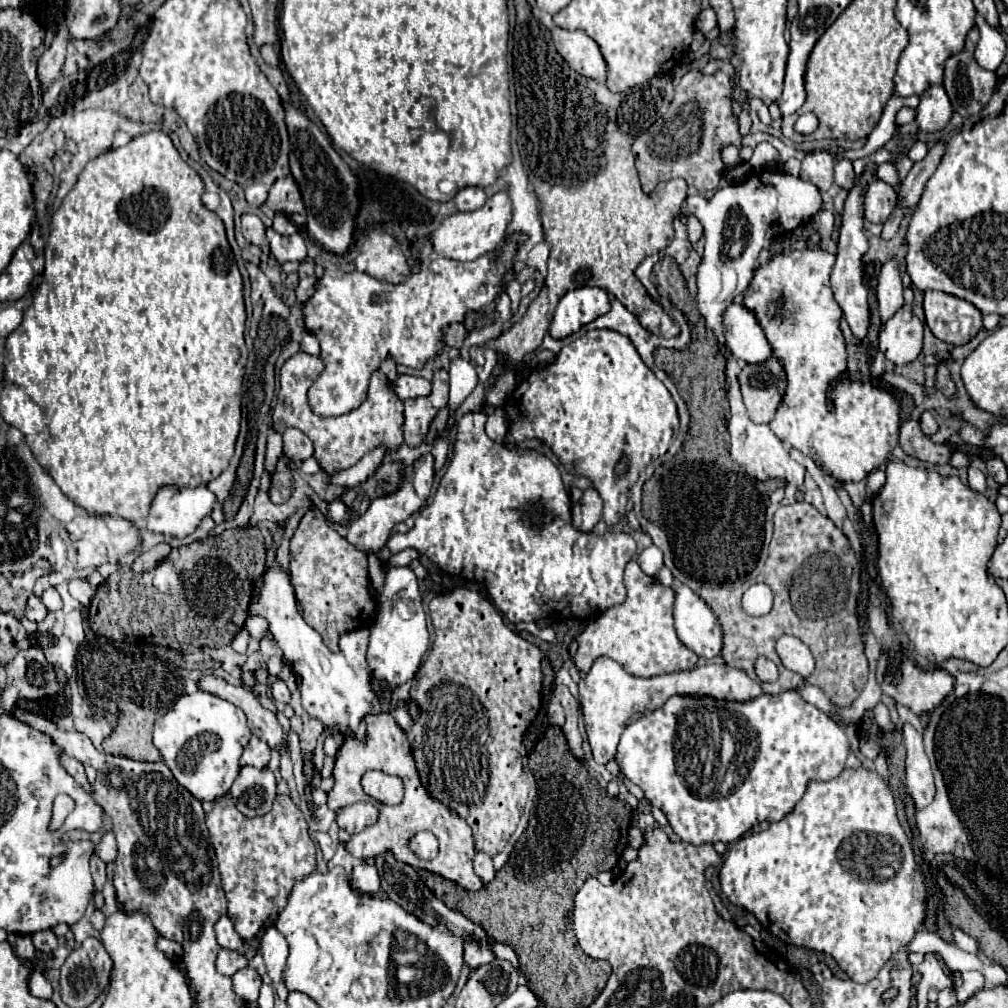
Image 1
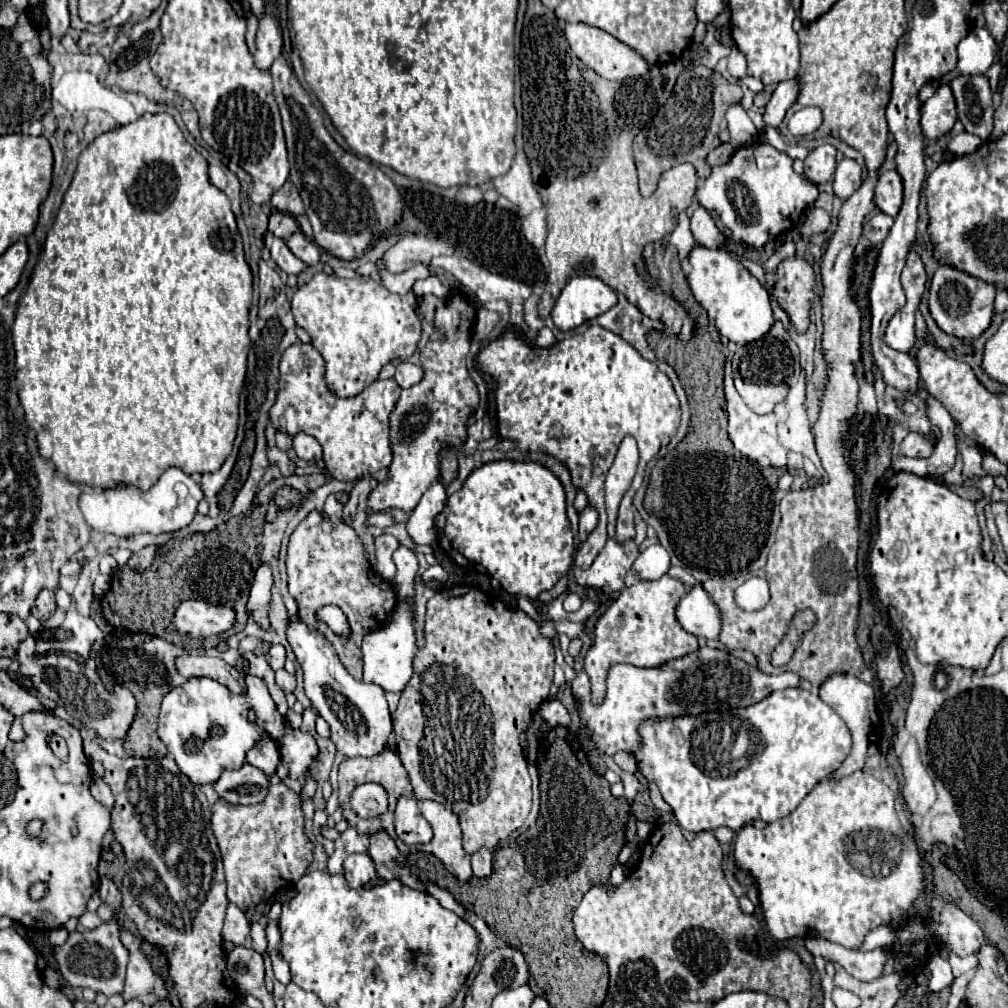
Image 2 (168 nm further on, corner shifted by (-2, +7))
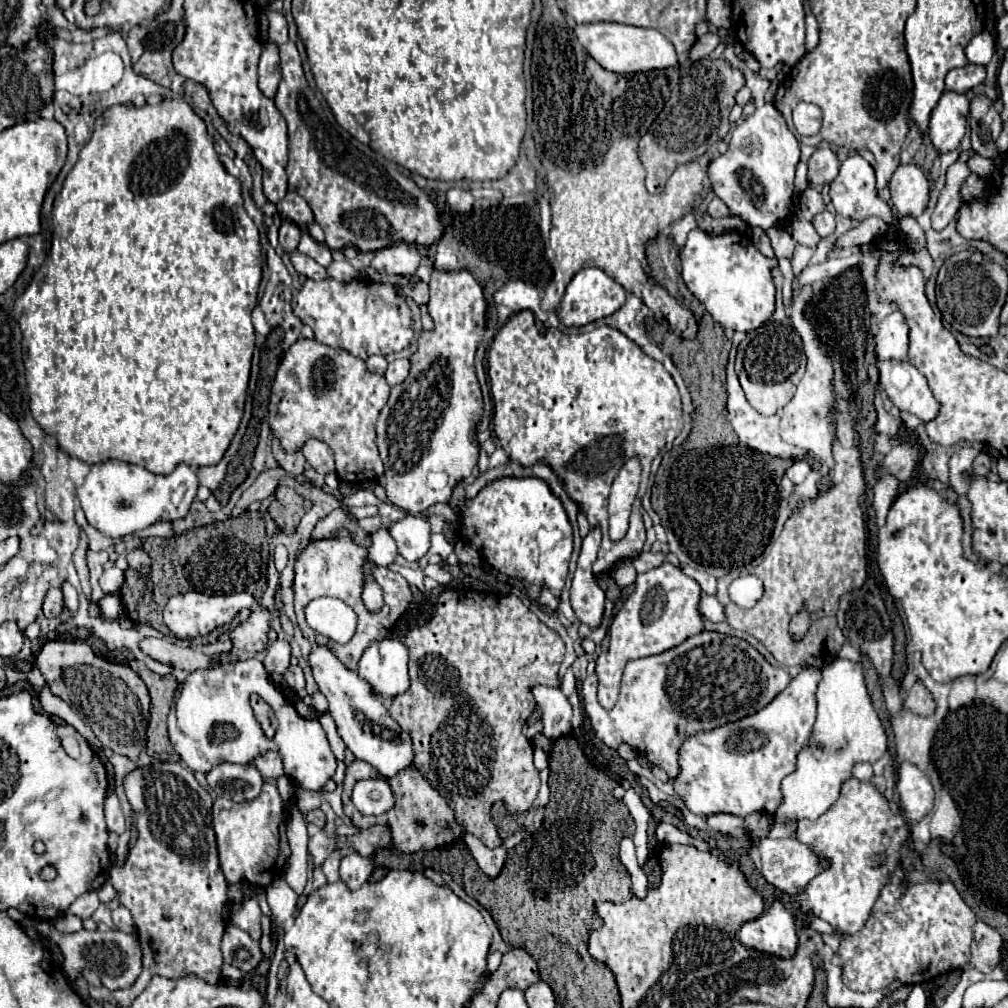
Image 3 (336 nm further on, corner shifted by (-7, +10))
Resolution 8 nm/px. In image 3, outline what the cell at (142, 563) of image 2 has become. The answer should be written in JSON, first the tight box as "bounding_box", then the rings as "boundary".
{"bounding_box":[128,548,150,574],"boundary":[[[142,548],[132,550],[132,552],[128,552],[128,566],[142,574],[148,574],[150,572],[150,556]]]}

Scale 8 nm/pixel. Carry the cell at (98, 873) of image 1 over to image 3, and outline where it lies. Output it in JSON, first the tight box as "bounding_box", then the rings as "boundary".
{"bounding_box":[36,922,142,992],"boundary":[[[36,922],[36,930],[46,934],[50,940],[54,940],[60,946],[62,956],[64,956],[64,970],[70,982],[74,982],[82,970],[92,970],[100,976],[102,984],[114,992],[120,988],[130,988],[140,976],[142,952],[140,952],[140,942],[132,934],[126,934],[118,928],[108,930],[108,932],[78,930],[72,934],[64,934],[64,932],[58,932],[48,922]]]}

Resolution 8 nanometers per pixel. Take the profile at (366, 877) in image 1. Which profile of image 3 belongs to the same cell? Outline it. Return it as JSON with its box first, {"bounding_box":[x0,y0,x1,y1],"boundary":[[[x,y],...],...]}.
{"bounding_box":[340,852,372,890],"boundary":[[[350,852],[340,862],[340,878],[350,890],[360,888],[372,874],[372,862],[358,852]]]}

